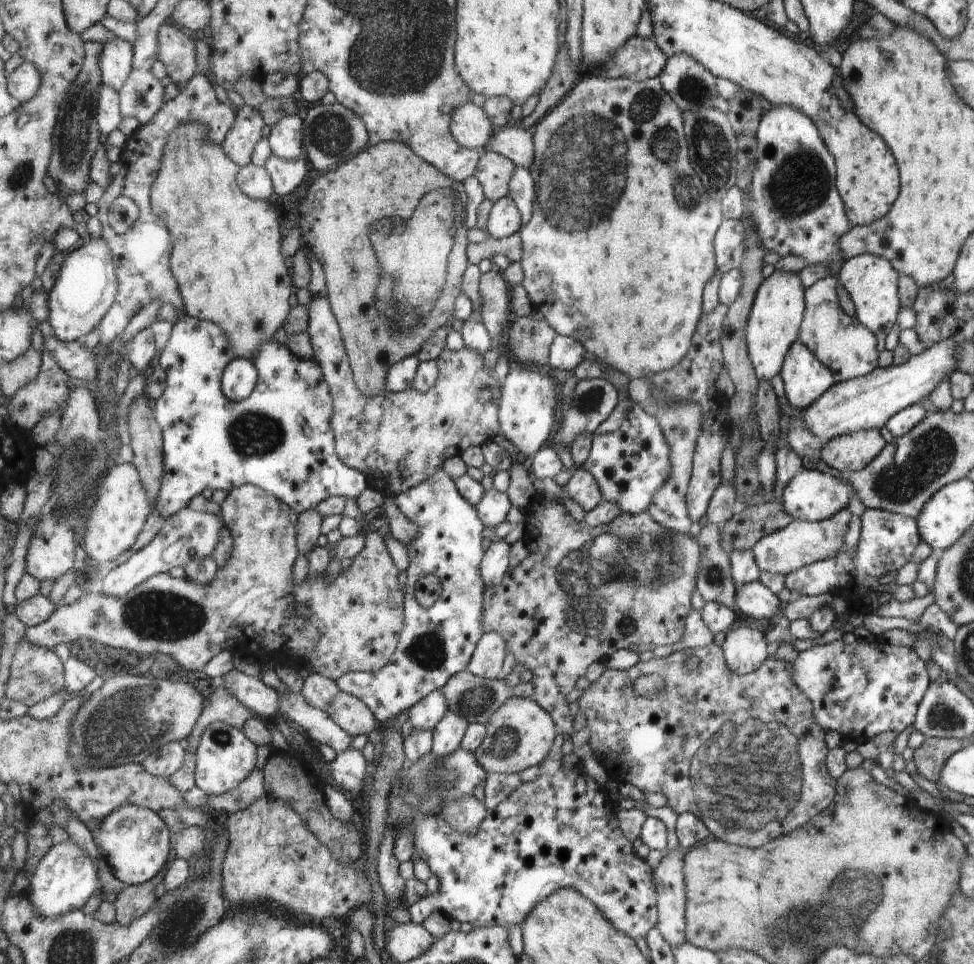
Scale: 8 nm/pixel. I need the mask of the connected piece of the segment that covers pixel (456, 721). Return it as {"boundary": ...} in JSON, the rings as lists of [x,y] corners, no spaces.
{"boundary":[[[448,711],[446,716],[434,727],[432,754],[436,758],[446,758],[452,752],[456,752],[456,748],[461,746],[461,742],[464,740],[464,733],[468,728],[469,722],[466,718]]]}

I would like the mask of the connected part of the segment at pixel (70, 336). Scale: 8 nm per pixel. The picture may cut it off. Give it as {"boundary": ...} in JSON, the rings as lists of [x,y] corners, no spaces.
{"boundary":[[[94,236],[90,242],[82,245],[79,249],[66,253],[50,297],[50,322],[58,338],[67,342],[84,339],[89,332],[94,332],[96,328],[99,328],[104,316],[114,306],[114,302],[118,298],[118,270],[116,270],[118,264],[116,264],[116,258],[112,256],[112,246],[105,236],[100,236],[100,238]]]}

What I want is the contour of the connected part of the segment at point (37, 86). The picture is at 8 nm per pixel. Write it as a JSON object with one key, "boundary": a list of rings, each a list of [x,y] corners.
{"boundary":[[[25,61],[9,75],[10,92],[20,103],[33,101],[41,92],[43,82],[35,62]]]}

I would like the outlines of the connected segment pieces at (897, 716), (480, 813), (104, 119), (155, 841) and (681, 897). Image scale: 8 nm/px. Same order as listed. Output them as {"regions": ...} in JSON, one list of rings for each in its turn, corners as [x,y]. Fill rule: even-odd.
{"regions":[[[[842,640],[813,644],[798,653],[792,666],[794,684],[813,703],[818,726],[827,732],[839,732],[843,738],[854,732],[864,734],[866,726],[874,722],[880,732],[888,730],[900,734],[914,722],[918,706],[931,682],[917,651],[893,644],[888,644],[888,652],[878,644],[858,640],[851,644]]],[[[474,795],[464,796],[458,800],[448,802],[442,808],[442,818],[450,823],[450,826],[458,832],[466,832],[474,836],[484,822],[486,816],[485,802],[480,802]]],[[[104,82],[102,94],[100,94],[100,106],[98,106],[98,122],[101,131],[106,137],[116,130],[121,130],[124,115],[121,108],[121,92]]],[[[126,805],[112,812],[102,828],[93,832],[100,852],[108,859],[118,880],[134,886],[154,880],[170,860],[172,830],[165,818],[155,810],[138,805]]],[[[687,849],[665,850],[654,870],[658,889],[658,932],[672,947],[686,941],[685,905],[688,901],[685,886],[684,860]]]]}

